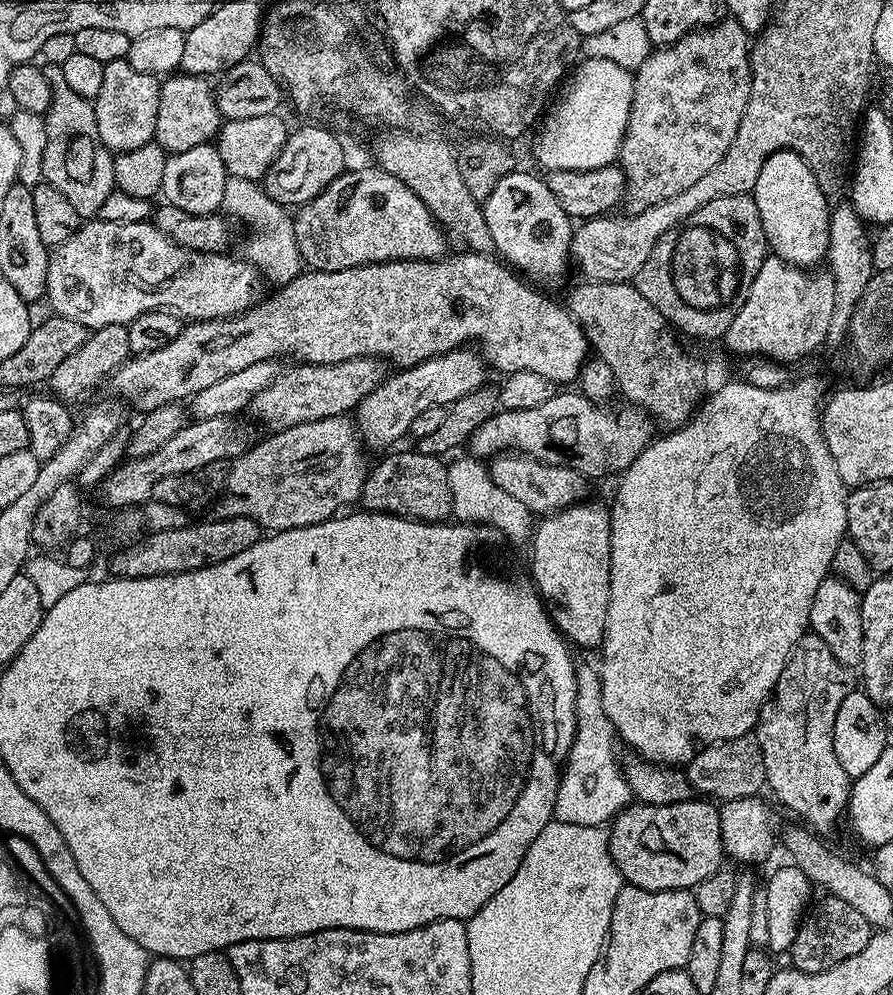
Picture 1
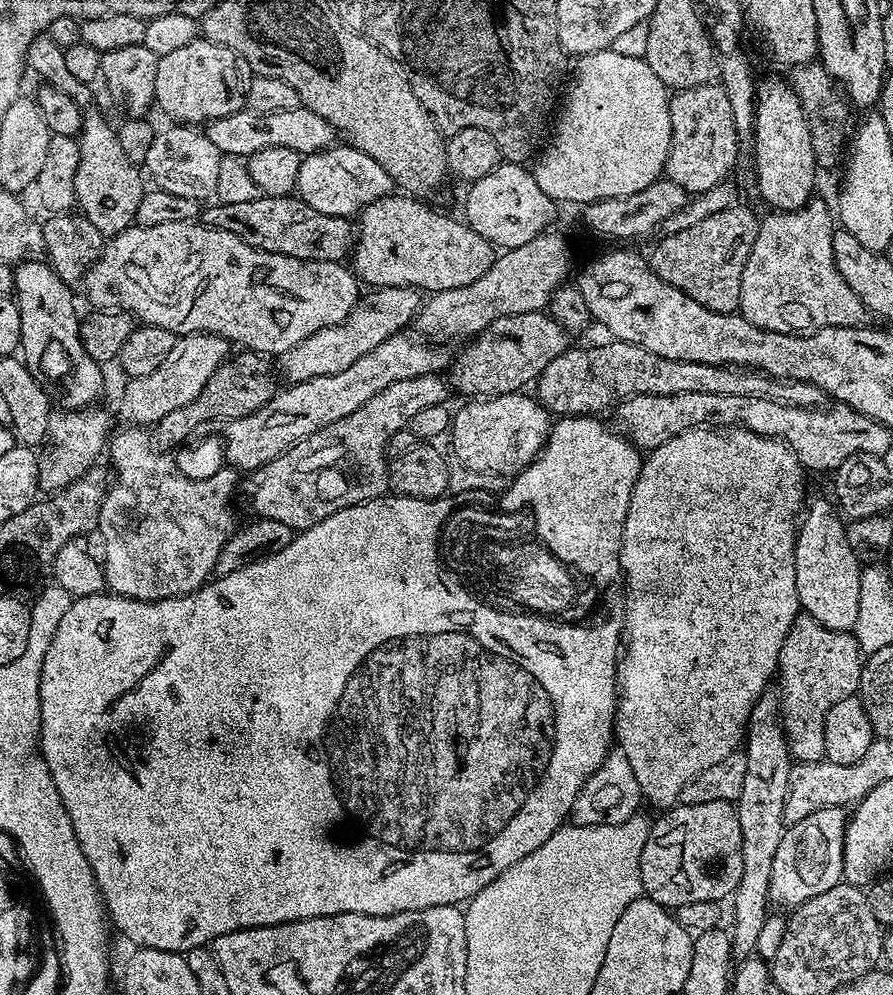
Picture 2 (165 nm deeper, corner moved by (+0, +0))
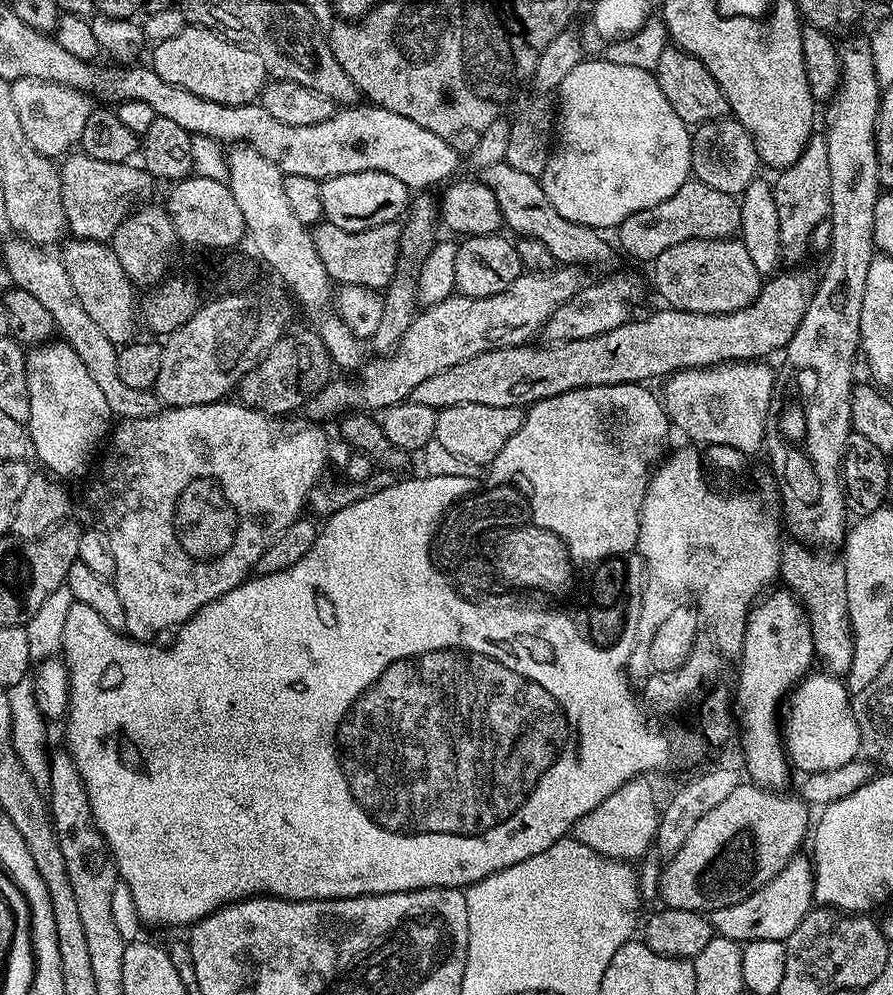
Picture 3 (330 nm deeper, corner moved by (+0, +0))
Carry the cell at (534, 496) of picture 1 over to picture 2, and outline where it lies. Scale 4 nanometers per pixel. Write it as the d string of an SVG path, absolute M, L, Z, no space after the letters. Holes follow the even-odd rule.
M518 391L464 402L450 420L451 455L454 459L462 462L462 466L482 474L507 478L519 474L542 451L553 426L550 413L536 396L524 395L528 394Z

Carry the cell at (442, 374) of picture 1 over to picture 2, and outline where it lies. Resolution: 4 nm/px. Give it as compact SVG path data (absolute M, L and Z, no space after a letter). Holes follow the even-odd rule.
M547 311L531 312L530 314L510 314L498 318L488 328L485 328L479 336L471 342L465 343L460 353L455 353L446 376L451 387L456 388L464 395L464 398L487 398L490 396L501 396L527 389L527 384L536 382L539 376L549 366L554 358L564 354L570 347L569 333L565 332L559 320L549 316Z

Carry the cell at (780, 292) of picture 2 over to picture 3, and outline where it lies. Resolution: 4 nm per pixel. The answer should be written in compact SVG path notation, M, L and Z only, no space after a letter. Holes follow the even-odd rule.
M813 135L802 150L798 162L783 169L774 180L772 193L774 206L778 206L778 230L780 231L780 247L783 255L800 256L810 248L814 226L825 223L829 219L830 206L830 157L826 155L826 142L823 135Z

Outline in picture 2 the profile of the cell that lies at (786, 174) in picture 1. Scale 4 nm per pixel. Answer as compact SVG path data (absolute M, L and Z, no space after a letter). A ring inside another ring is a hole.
M780 80L759 81L756 89L756 131L754 133L756 187L769 209L793 212L813 199L816 188L816 159L812 132L791 83Z

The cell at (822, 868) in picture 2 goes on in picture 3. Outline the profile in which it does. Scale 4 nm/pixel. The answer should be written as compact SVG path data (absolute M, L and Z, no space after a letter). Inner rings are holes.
M797 854L782 870L770 878L754 894L734 906L718 908L710 919L717 936L725 936L737 942L750 940L783 940L793 934L798 924L814 907L812 886L814 865L807 855Z

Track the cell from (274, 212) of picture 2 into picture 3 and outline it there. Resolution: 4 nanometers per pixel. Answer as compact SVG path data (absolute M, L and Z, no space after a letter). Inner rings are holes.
M327 222L315 225L314 237L318 257L337 285L357 284L377 290L387 289L391 280L396 277L400 263L400 234L399 223L374 226L370 230L342 230L342 226L334 226Z

